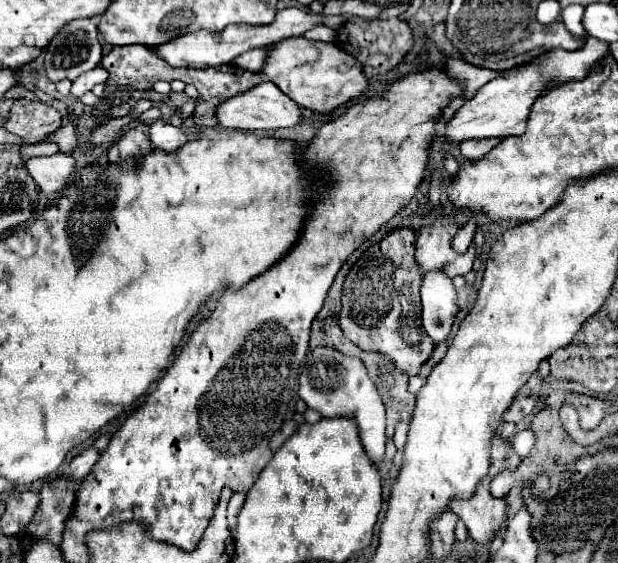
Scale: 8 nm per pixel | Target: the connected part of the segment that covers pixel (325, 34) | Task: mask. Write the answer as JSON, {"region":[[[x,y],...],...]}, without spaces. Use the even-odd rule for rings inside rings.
{"region":[[[316,25],[314,29],[306,31],[304,37],[306,39],[314,39],[314,41],[326,41],[326,43],[330,43],[330,41],[334,41],[334,29],[330,29],[326,25]]]}

